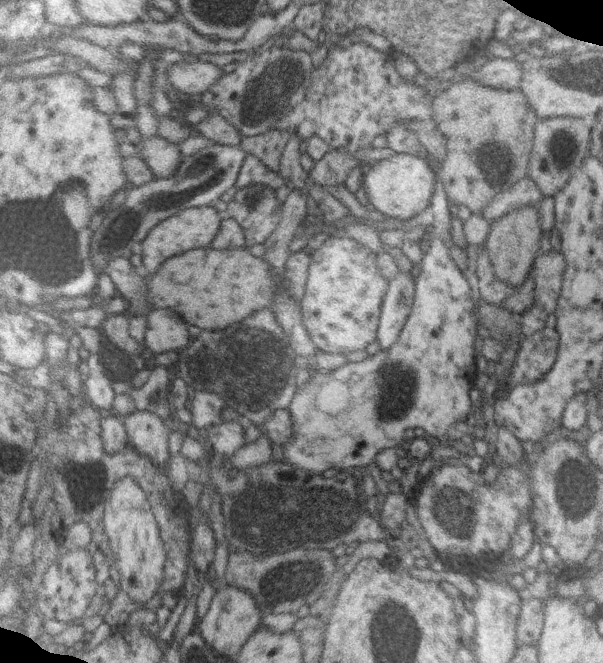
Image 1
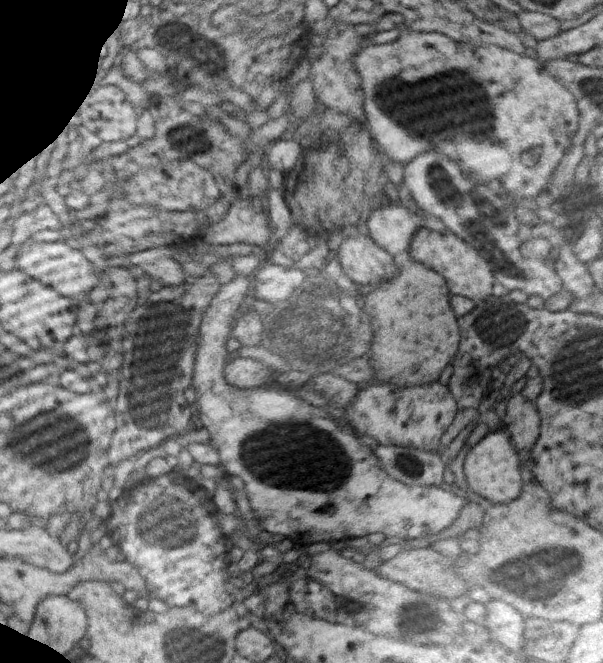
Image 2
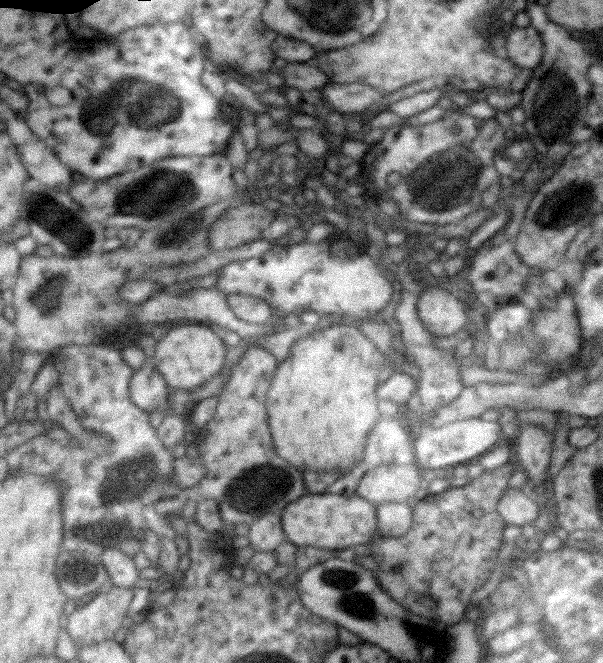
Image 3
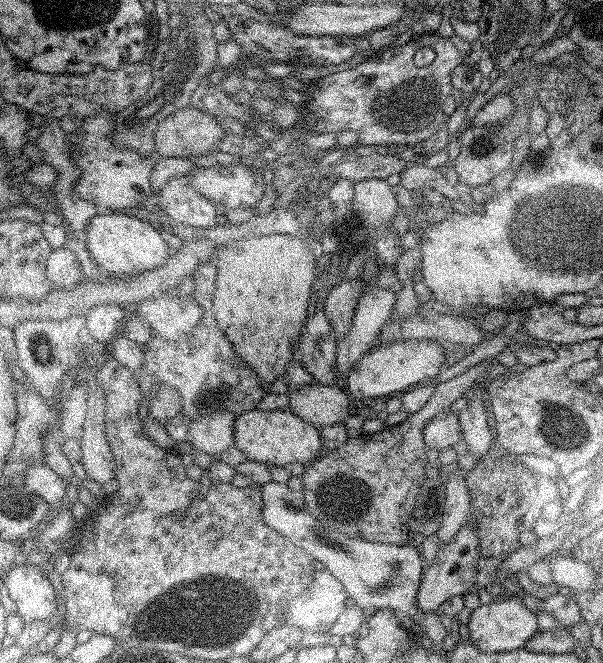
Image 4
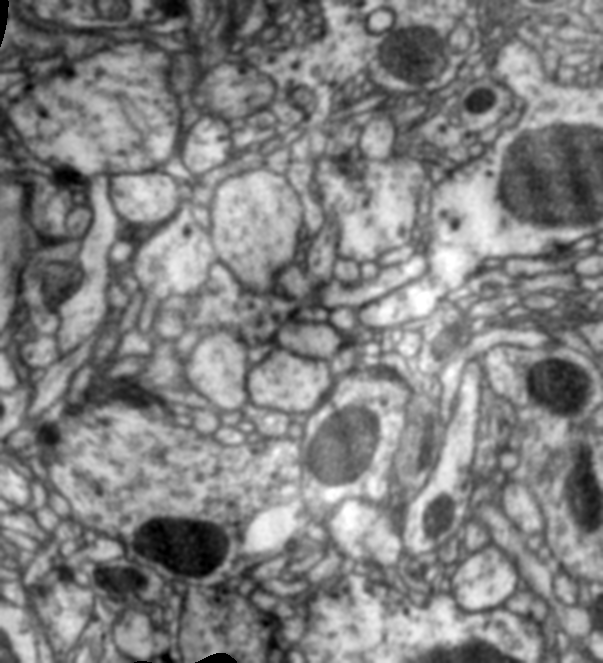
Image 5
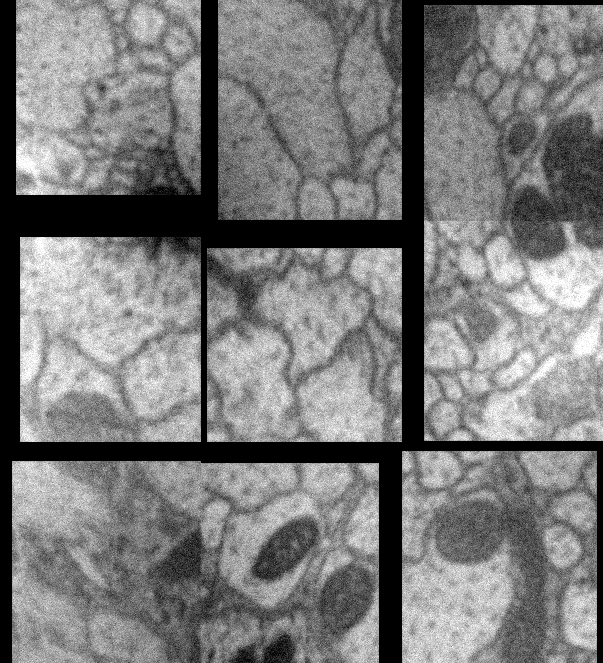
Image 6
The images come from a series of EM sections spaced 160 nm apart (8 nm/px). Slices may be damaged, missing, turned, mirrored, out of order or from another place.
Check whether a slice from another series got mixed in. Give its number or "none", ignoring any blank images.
6

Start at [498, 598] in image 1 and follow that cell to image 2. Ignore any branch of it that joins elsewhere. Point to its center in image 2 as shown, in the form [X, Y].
[36, 545]

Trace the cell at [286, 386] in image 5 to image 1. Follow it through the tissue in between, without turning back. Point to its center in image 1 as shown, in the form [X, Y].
[191, 230]

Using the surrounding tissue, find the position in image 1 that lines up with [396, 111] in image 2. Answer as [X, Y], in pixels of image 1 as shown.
[47, 286]

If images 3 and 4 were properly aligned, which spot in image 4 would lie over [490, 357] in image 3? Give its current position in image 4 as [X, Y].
[419, 268]

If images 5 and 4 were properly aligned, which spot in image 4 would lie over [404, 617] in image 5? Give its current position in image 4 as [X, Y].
[427, 651]

